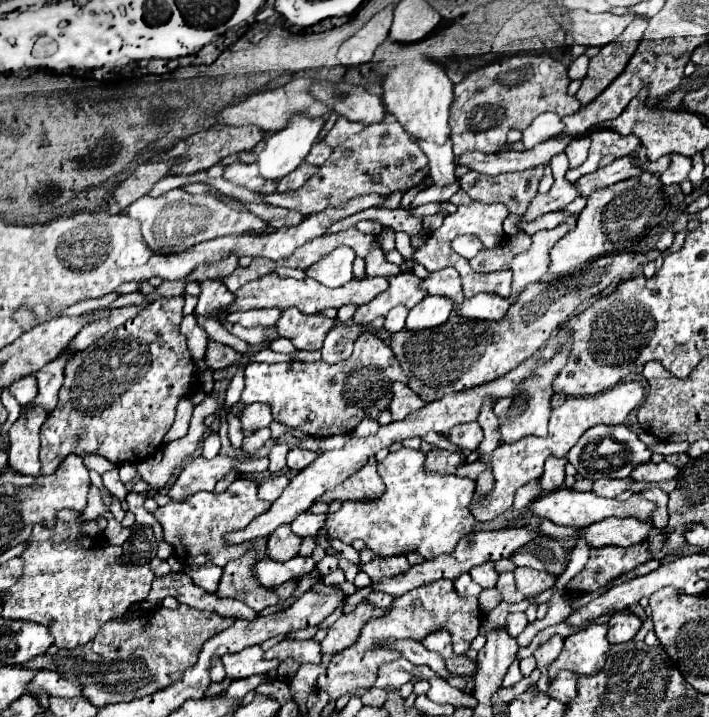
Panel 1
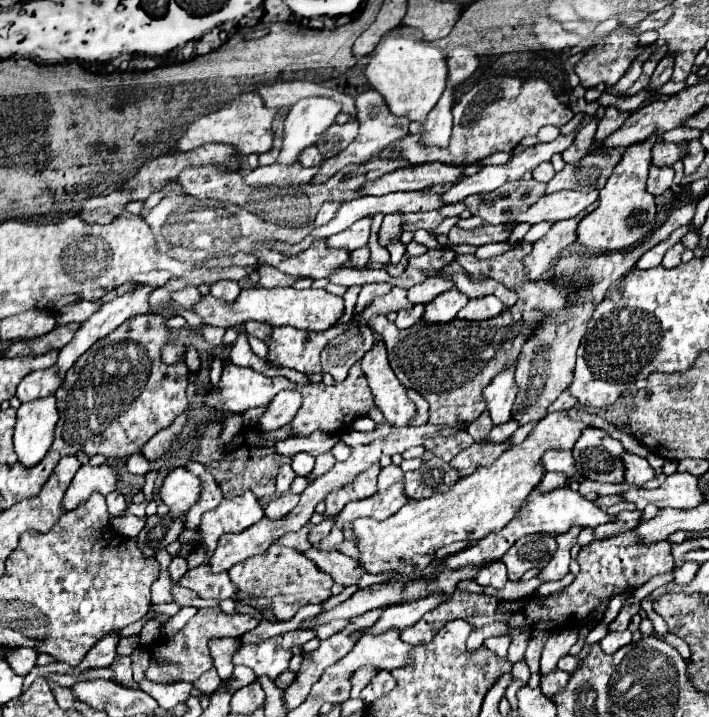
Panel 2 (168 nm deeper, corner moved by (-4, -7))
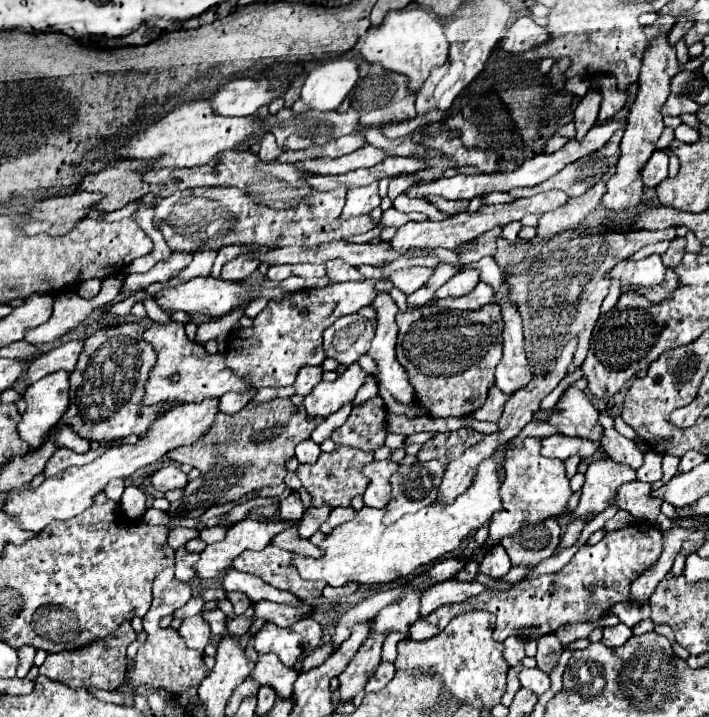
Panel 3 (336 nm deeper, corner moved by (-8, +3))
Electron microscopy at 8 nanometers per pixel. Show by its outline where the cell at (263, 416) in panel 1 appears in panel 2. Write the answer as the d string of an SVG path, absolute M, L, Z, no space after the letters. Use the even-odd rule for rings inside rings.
M295 389L281 391L279 395L275 395L273 403L269 403L269 409L265 411L265 415L259 419L259 427L263 431L281 429L283 425L293 421L301 403L303 403L303 397L299 391L295 391Z

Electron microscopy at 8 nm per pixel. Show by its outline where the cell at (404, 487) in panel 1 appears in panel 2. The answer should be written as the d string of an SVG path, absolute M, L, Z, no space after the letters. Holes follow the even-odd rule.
M397 465L383 467L379 473L379 491L373 497L367 497L363 501L353 501L341 511L341 515L335 519L335 527L329 537L325 537L317 549L333 551L343 541L341 529L351 525L359 517L371 517L371 519L387 519L389 513L397 513L399 507L403 507L405 495L403 495L403 471Z

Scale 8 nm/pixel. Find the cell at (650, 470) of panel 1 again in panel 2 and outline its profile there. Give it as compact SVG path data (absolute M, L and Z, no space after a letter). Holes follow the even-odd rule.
M625 451L621 455L621 459L625 463L625 481L627 483L643 485L643 483L647 483L647 481L651 481L655 477L655 471L651 469L651 465L643 457Z

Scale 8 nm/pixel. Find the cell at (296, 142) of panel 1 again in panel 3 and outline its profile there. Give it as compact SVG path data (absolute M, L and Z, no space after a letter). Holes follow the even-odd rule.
M349 59L327 61L315 67L301 89L301 101L313 111L333 111L351 93L359 79L357 63Z

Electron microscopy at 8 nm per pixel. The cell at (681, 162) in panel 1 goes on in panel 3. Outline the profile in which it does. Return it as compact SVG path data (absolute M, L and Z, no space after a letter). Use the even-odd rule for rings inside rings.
M655 151L647 165L643 167L643 183L645 187L657 187L663 179L667 179L667 165L669 157L665 151Z

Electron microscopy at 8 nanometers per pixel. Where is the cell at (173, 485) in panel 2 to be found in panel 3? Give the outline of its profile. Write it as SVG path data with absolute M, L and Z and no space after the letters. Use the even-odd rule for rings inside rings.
M165 465L163 469L159 469L151 477L153 487L157 491L161 491L161 493L165 493L169 489L183 489L183 487L187 487L187 481L189 481L187 475L179 467L175 467L175 465Z

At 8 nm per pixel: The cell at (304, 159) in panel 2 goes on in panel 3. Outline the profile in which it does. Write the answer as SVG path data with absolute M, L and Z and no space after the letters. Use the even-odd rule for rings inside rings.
M289 135L287 141L285 141L285 147L297 151L297 149L307 149L309 145L313 145L313 141L309 141L307 137L301 137L301 135Z

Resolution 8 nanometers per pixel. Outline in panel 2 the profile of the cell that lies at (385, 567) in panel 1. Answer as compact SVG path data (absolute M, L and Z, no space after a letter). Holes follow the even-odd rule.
M311 547L303 555L311 561L315 561L319 571L331 575L333 581L343 587L357 585L359 589L367 589L371 585L385 583L387 579L391 579L391 575L365 575L363 571L359 571L355 567L355 559L351 559L339 551L319 551L319 549Z

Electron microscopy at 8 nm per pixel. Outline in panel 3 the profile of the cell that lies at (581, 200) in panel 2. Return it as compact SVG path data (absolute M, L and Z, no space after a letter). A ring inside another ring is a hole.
M547 191L547 193L539 193L539 195L533 195L529 199L515 199L513 203L505 203L505 205L483 205L479 207L479 211L475 213L459 213L447 221L410 221L407 225L399 227L397 235L389 241L393 245L393 249L397 251L407 251L411 247L419 247L419 249L425 249L425 247L443 247L443 249L457 249L457 245L461 243L469 243L473 239L477 239L479 235L491 231L493 227L505 227L507 223L511 221L521 221L525 215L529 213L547 213L547 211L553 211L561 205L565 205L569 201L569 195L561 193L561 191Z

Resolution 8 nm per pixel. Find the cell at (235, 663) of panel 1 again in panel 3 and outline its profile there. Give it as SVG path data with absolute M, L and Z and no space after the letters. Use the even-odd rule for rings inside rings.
M301 619L291 627L277 627L273 623L265 623L265 627L255 635L255 651L257 653L275 653L283 665L293 667L307 651L319 647L321 627L313 619Z

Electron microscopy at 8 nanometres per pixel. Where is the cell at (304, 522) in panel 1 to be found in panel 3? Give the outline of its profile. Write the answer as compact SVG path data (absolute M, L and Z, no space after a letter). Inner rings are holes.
M337 507L337 509L331 511L331 515L329 515L329 519L327 519L327 525L333 529L333 527L345 523L345 521L351 521L353 517L355 517L353 507Z

